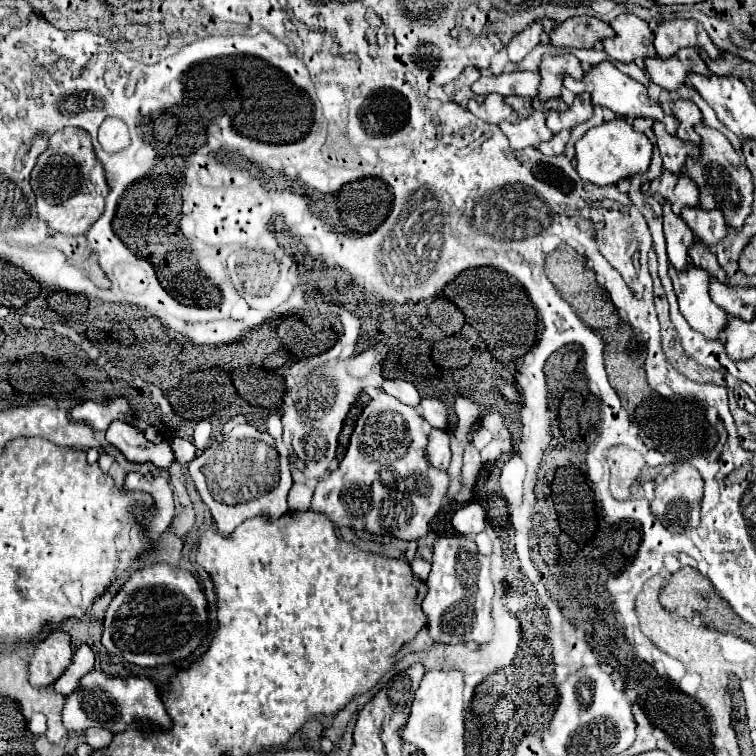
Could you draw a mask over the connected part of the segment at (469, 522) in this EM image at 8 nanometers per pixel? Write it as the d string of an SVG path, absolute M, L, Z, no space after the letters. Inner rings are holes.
M466 503L452 515L452 525L458 533L476 535L486 527L486 511L480 503Z

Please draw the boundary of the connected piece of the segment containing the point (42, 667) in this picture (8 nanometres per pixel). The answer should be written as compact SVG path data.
M54 631L42 643L36 645L30 657L30 685L36 689L50 687L72 663L70 637L62 631Z

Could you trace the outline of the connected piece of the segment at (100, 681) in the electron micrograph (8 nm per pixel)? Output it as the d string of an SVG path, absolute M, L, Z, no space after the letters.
M90 671L82 681L80 687L66 697L62 721L64 727L72 733L82 733L88 727L106 727L114 735L126 731L126 725L142 725L150 723L164 731L172 727L172 719L164 709L164 701L160 699L160 689L146 677L108 677L100 671Z

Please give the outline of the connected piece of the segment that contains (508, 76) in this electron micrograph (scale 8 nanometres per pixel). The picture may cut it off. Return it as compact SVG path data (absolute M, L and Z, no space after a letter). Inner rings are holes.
M514 71L514 73L504 73L496 77L480 77L474 85L472 91L476 95L490 95L490 93L500 93L504 97L508 95L518 95L526 99L534 99L538 95L540 87L540 75L530 73L530 71Z

